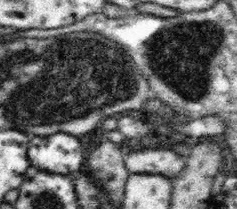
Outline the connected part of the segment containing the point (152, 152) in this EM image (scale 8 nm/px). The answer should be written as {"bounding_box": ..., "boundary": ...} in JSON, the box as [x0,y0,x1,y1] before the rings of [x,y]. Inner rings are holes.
{"bounding_box":[125,148,186,181],"boundary":[[[162,148],[129,152],[125,159],[130,174],[162,173],[172,177],[172,181],[179,176],[186,165],[185,156]]]}

